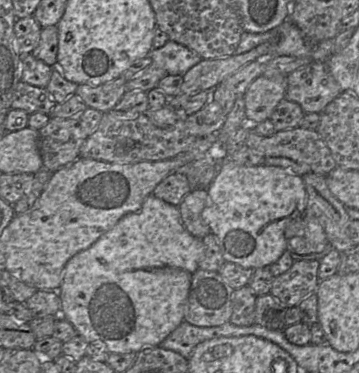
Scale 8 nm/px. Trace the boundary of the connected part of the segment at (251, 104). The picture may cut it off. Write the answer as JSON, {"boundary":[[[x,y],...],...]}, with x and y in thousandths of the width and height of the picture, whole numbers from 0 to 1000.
{"boundary":[[[721,204],[688,233],[677,263],[685,316],[713,330],[752,319],[769,284],[794,263],[799,204]]]}

